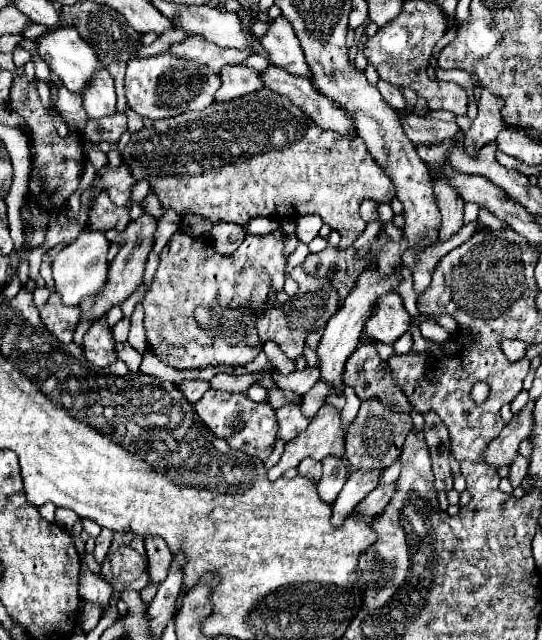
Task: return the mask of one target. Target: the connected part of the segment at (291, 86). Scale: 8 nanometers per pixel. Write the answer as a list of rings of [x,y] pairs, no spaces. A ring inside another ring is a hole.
[[[269,64],[259,76],[265,88],[289,96],[289,100],[305,110],[305,114],[309,114],[317,126],[325,130],[335,130],[345,136],[353,136],[357,132],[353,122],[349,120],[349,114],[343,108],[337,108],[329,98],[321,96],[321,92],[313,88],[309,78],[291,76],[289,72],[273,64]]]

